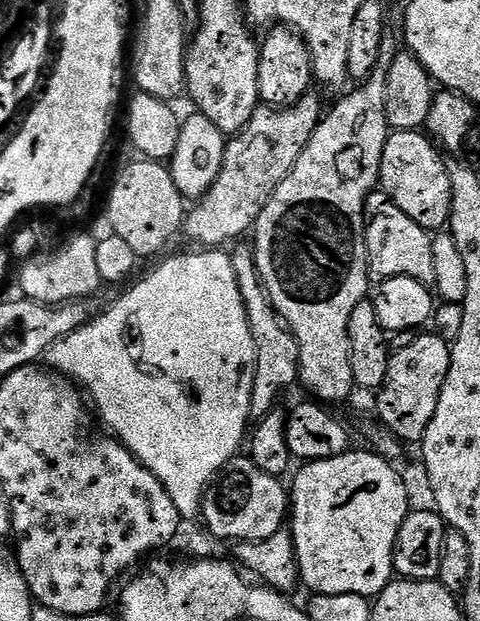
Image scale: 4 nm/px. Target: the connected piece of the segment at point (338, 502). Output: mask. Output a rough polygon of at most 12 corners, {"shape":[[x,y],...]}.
{"shape":[[373,449],[288,490],[301,585],[368,599],[412,509]]}

